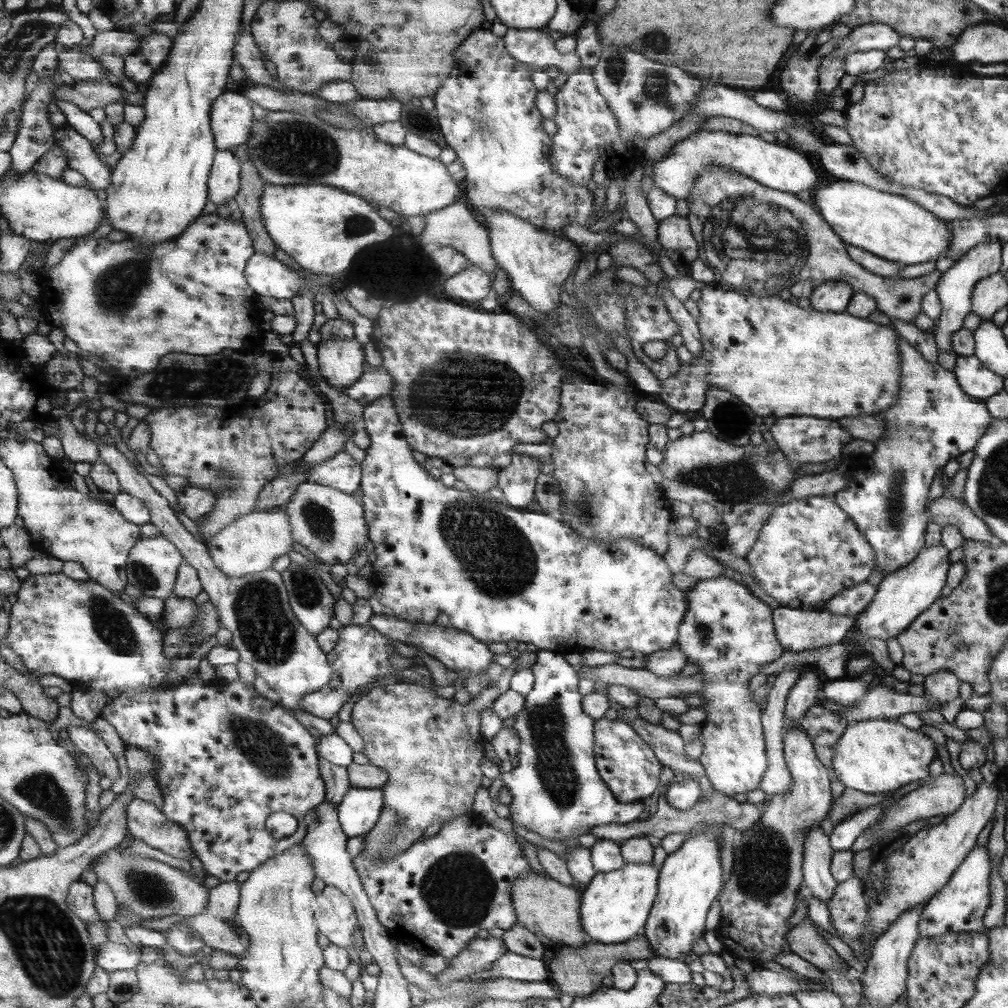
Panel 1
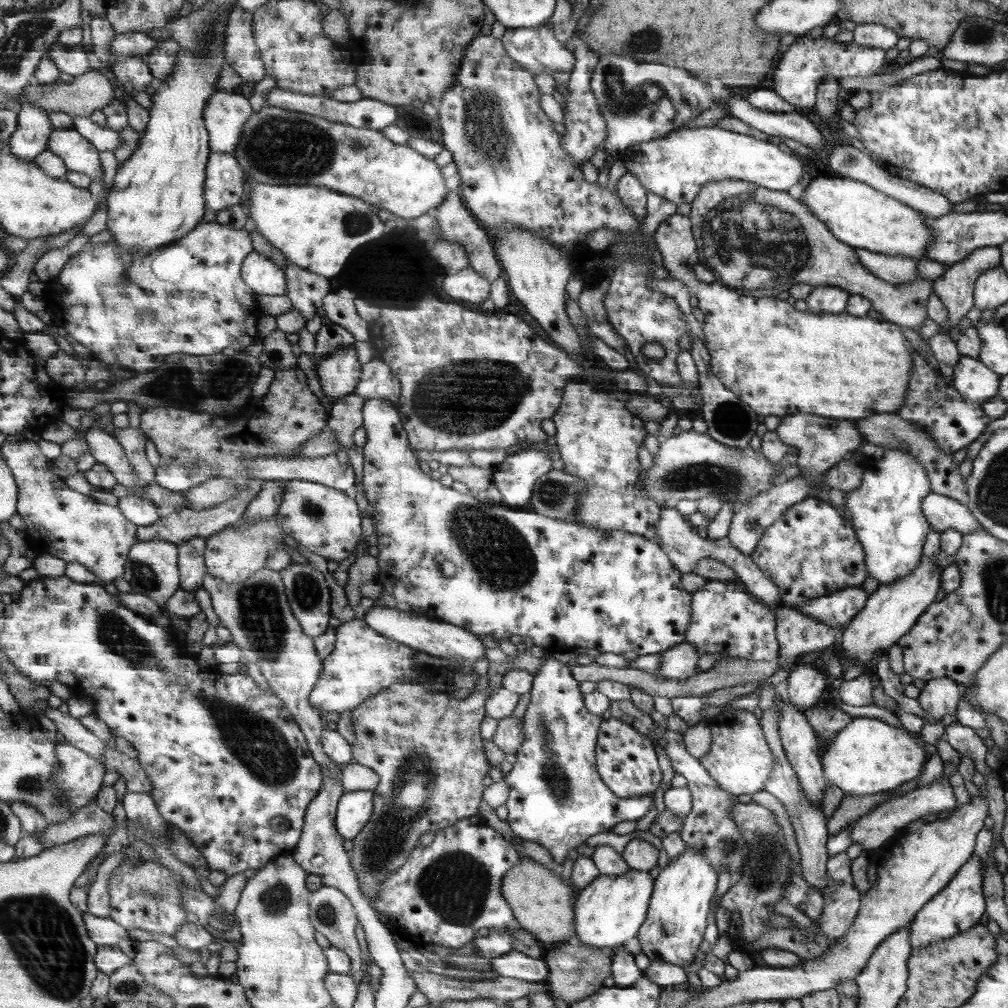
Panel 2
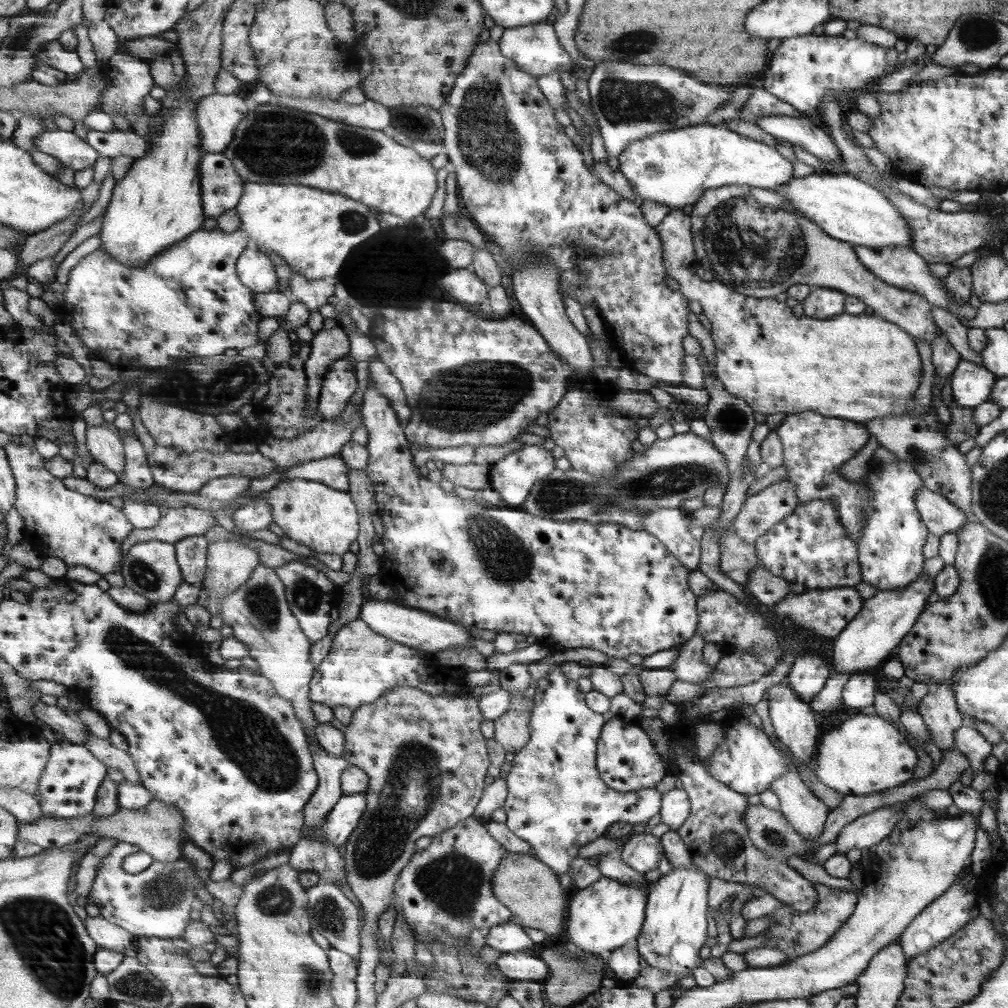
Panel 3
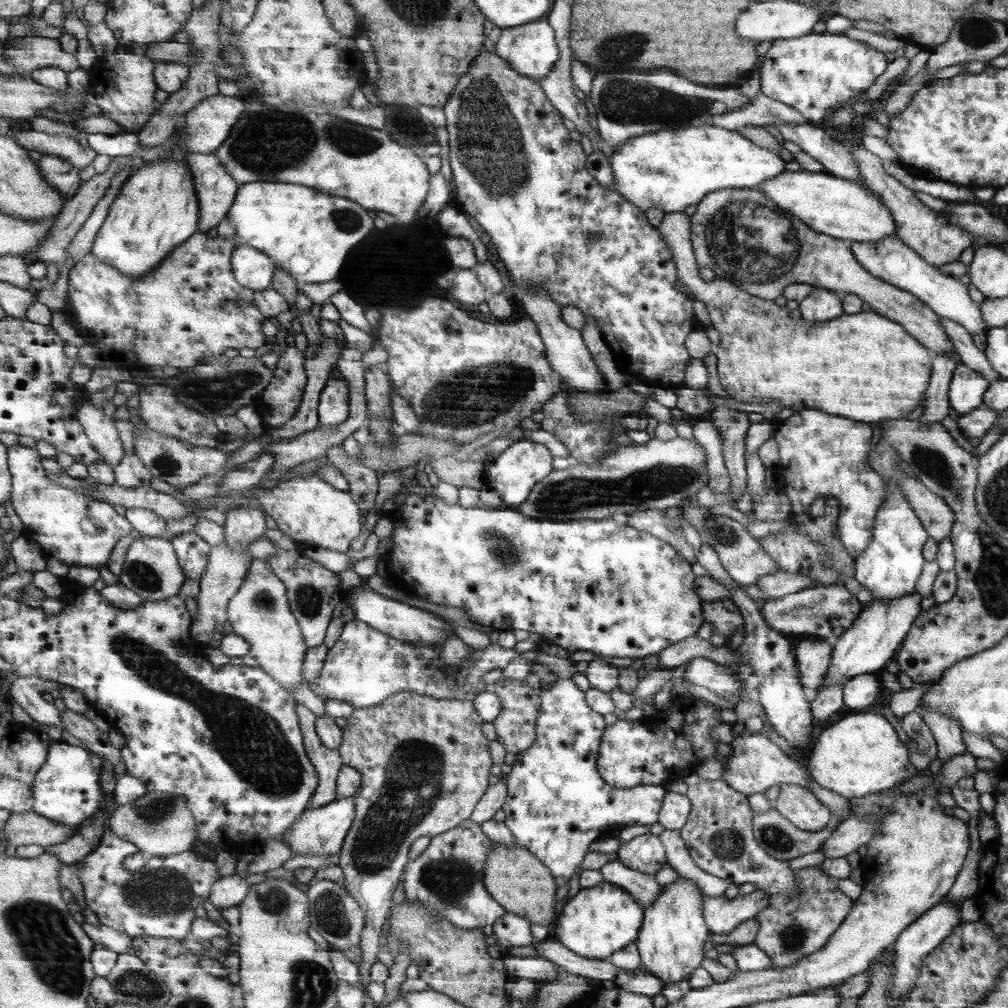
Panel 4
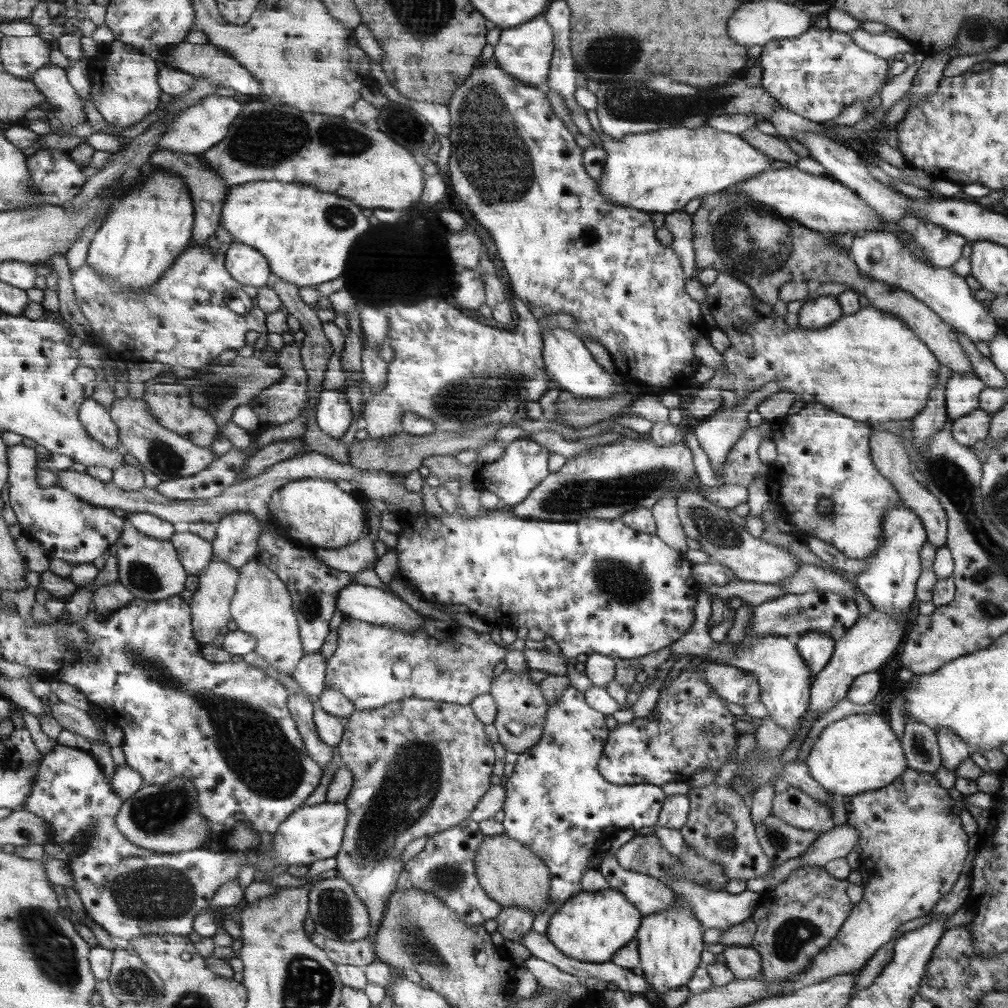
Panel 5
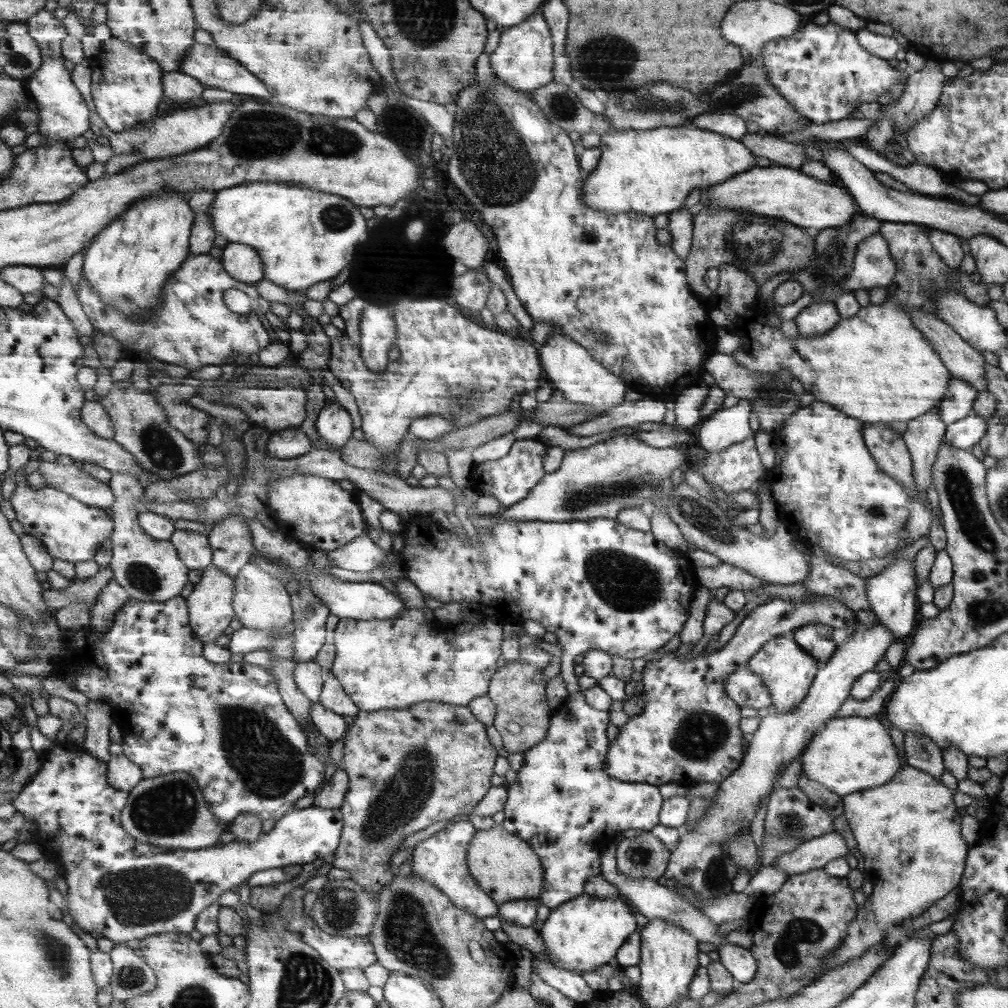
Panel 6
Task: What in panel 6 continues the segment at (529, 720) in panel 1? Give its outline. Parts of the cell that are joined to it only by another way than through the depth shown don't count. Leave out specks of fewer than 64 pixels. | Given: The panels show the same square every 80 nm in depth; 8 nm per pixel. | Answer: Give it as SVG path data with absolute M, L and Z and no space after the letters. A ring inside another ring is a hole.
M581 692L569 694L565 704L555 709L547 738L523 754L524 764L518 770L517 782L508 786L506 815L502 823L511 834L526 840L542 860L546 884L540 901L550 910L583 895L586 880L602 874L602 849L613 842L619 832L627 828L647 832L657 826L662 805L655 785L621 782L603 772L610 743L605 735L608 712L588 705L584 698Z

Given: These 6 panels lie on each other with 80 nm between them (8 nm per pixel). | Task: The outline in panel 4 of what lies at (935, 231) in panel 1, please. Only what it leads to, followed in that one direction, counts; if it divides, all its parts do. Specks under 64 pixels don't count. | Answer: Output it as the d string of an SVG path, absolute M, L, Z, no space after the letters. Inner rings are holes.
M787 171L755 188L774 201L786 216L794 216L815 232L857 242L876 241L897 234L897 225L881 199L855 182L825 172Z

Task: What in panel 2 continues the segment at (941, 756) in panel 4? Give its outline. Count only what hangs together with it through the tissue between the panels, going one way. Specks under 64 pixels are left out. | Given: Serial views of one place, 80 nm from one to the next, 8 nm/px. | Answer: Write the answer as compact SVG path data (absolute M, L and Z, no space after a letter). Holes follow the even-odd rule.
M937 678L925 681L925 685L916 699L926 712L928 722L937 723L945 714L954 714L955 706L961 695L962 686L954 680Z

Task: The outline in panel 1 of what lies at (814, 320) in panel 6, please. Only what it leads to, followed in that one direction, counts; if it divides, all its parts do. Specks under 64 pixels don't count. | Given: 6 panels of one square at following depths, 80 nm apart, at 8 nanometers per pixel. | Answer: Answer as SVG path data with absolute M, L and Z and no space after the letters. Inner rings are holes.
M824 282L817 285L808 296L810 307L817 312L843 313L854 290L844 282Z

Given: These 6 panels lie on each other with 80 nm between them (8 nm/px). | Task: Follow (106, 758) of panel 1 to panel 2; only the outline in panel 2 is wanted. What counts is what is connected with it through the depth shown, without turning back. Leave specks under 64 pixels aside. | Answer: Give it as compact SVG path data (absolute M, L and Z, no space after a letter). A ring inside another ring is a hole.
M49 707L44 716L54 722L59 730L59 738L77 748L83 749L88 755L95 757L99 762L104 762L104 748L108 743L97 738L89 728L81 724L81 720L71 716L70 713L64 714L59 708Z

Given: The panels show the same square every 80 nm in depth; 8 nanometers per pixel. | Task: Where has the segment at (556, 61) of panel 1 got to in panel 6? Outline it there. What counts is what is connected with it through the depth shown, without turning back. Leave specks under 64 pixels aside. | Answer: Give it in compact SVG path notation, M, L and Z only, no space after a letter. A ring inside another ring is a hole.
M535 13L521 24L502 32L500 43L491 55L494 74L511 89L533 93L555 79L554 36L546 16Z

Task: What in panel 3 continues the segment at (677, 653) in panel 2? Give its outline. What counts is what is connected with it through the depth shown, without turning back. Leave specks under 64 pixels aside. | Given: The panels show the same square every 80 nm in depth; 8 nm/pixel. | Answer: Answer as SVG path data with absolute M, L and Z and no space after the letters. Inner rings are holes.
M693 635L688 641L680 645L677 659L669 670L673 670L675 680L689 682L689 684L702 684L713 673L713 668L703 662L701 648L704 640L699 635Z

